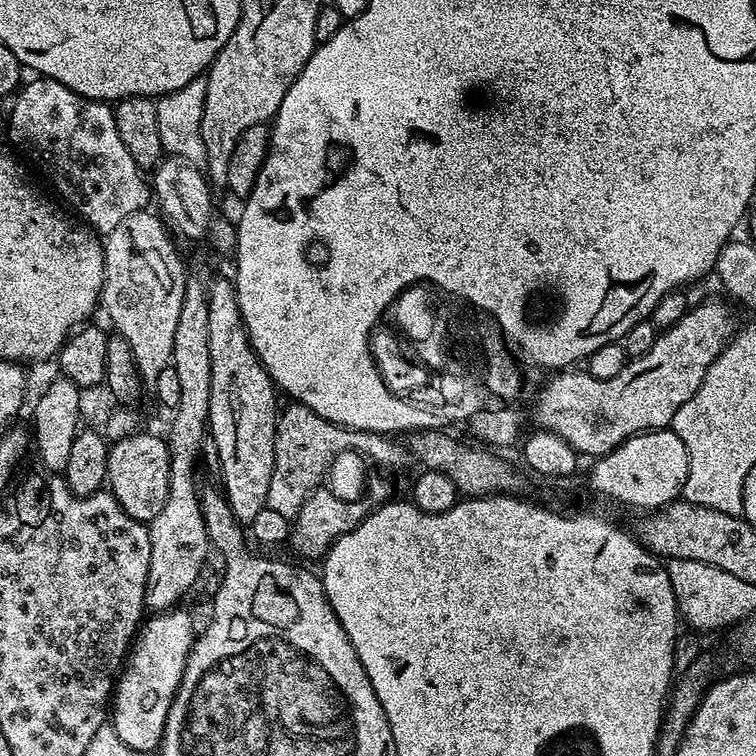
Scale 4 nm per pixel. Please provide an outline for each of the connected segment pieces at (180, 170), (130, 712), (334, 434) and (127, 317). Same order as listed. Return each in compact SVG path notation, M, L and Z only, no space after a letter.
M165 155L151 173L150 188L154 193L155 203L156 200L160 203L159 213L166 217L167 223L173 229L176 227L192 240L200 240L203 236L208 236L209 242L220 252L231 253L235 249L235 223L231 219L228 221L216 216L216 208L212 205L211 190L213 189L210 187L207 175L201 169L190 166L190 162L177 156Z
M176 606L171 610L160 610L143 621L114 684L114 695L110 700L112 728L126 746L142 754L155 753L159 749L172 699L176 697L192 642L198 635L198 624L196 628L191 614L182 609Z
M292 402L289 405L277 417L274 474L270 478L267 495L267 508L277 511L282 517L295 519L305 498L325 481L330 466L343 451L353 450L371 463L376 462L392 470L406 468L414 462L414 454L407 445L394 441L397 439L393 437L342 427L314 414L305 404Z
M151 211L135 212L130 218L122 218L114 230L103 237L104 245L104 291L102 308L108 311L115 331L126 342L130 342L130 354L134 356L140 379L145 385L155 385L158 374L169 367L174 350L174 329L178 327L178 314L182 310L184 297L184 278L186 267L180 261L172 240L168 237L169 229L159 215L151 216Z

